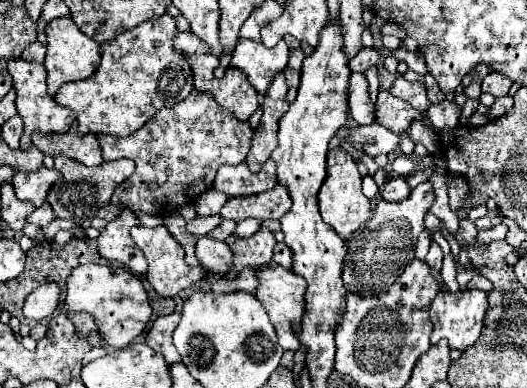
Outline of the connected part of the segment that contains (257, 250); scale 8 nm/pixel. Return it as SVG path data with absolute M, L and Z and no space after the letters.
M263 226L249 238L239 238L231 234L229 238L225 238L225 242L233 250L233 268L229 270L227 278L235 278L245 266L261 268L263 264L267 264L273 256L273 246L277 244L273 232Z

